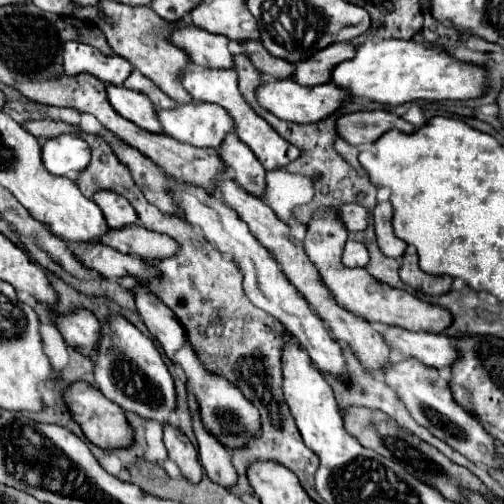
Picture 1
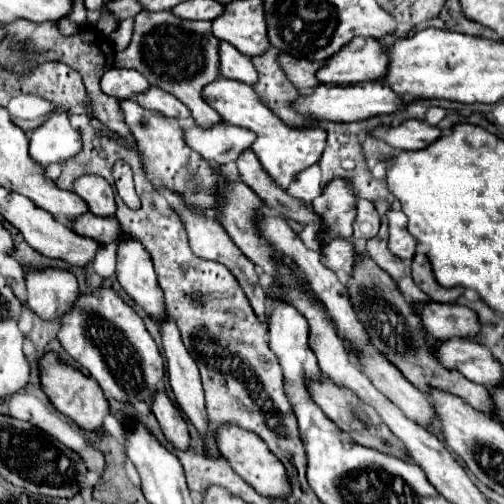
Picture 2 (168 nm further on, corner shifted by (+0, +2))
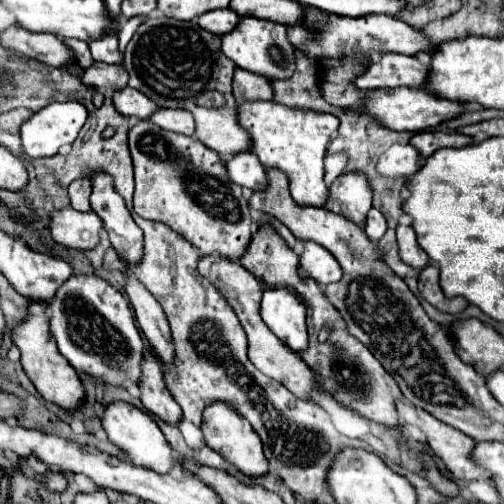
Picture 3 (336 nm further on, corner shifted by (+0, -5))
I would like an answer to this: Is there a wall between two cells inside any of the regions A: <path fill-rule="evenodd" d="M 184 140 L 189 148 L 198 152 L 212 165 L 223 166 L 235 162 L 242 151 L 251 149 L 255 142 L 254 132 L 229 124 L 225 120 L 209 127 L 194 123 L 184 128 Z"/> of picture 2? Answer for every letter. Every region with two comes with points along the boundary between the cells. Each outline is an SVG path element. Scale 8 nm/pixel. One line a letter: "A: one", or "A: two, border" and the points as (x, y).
A: one

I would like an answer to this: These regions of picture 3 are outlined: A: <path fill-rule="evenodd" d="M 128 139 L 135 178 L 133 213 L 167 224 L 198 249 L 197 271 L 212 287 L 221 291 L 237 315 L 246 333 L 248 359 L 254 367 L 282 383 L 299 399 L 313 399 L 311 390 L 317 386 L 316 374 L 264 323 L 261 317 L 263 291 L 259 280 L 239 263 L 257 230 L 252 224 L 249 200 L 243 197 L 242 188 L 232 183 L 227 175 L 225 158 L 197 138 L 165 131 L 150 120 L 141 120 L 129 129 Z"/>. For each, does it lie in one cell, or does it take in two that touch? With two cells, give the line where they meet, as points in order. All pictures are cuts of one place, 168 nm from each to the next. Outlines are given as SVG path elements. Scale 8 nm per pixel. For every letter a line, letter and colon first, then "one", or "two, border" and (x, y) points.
A: two, border (200, 256), (216, 253), (238, 262)

